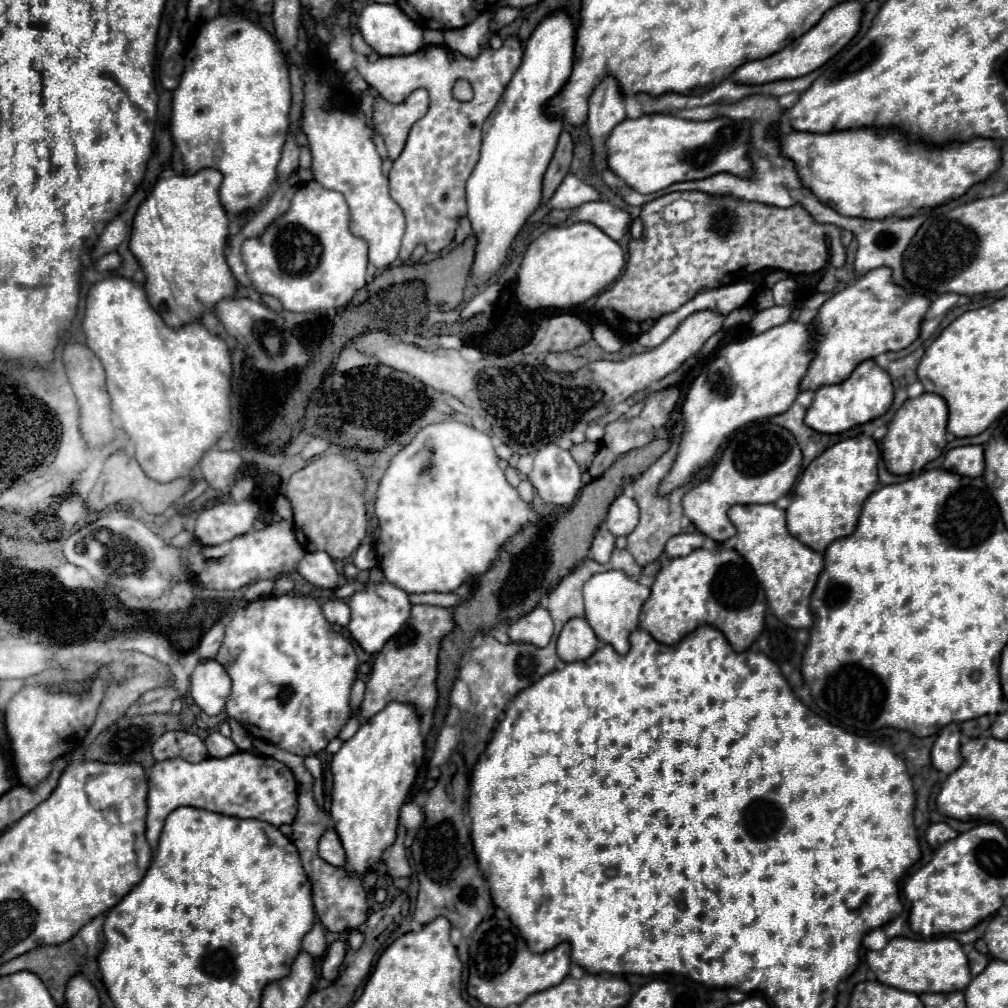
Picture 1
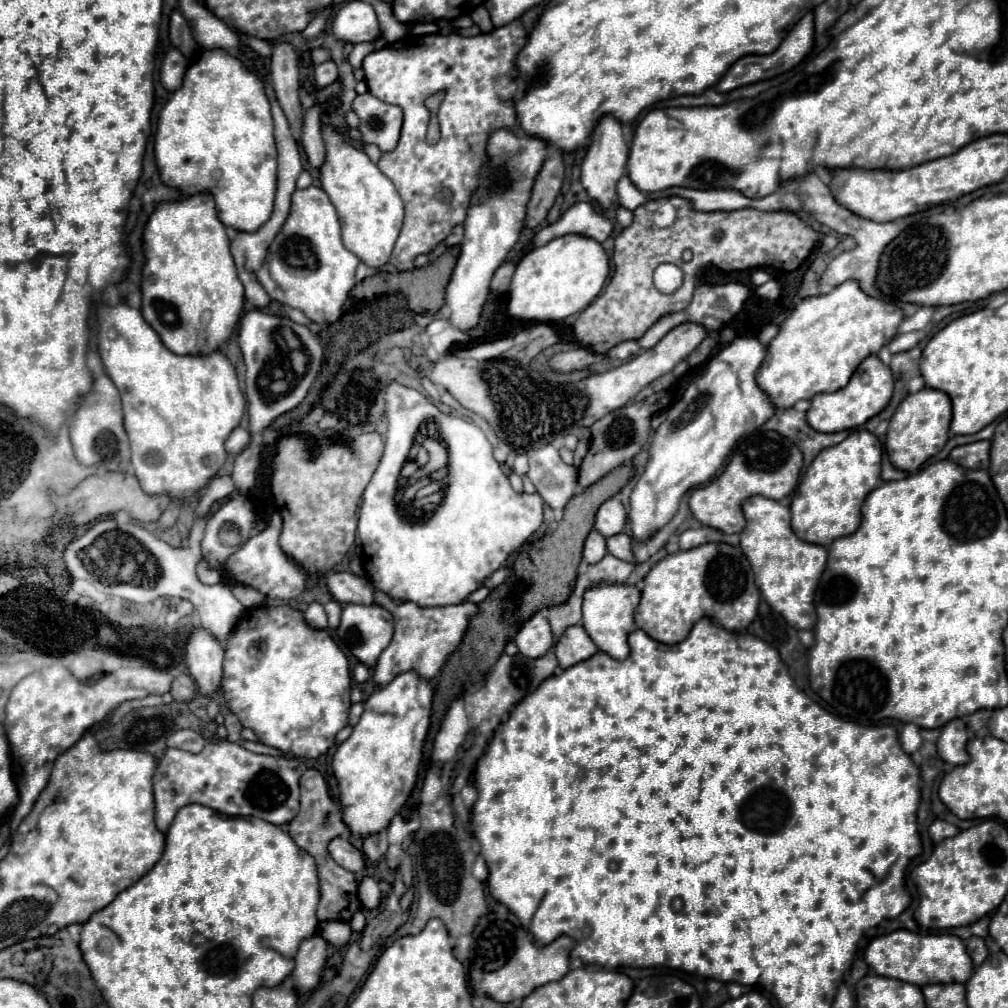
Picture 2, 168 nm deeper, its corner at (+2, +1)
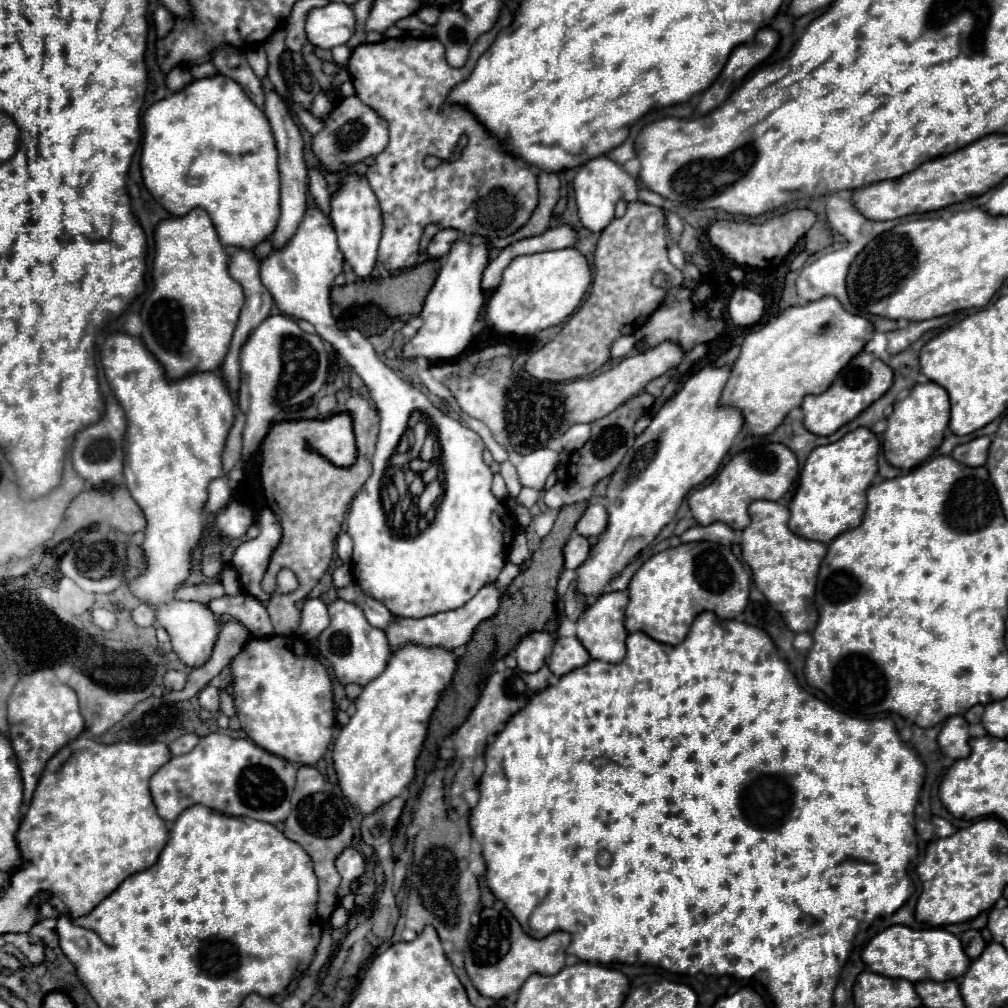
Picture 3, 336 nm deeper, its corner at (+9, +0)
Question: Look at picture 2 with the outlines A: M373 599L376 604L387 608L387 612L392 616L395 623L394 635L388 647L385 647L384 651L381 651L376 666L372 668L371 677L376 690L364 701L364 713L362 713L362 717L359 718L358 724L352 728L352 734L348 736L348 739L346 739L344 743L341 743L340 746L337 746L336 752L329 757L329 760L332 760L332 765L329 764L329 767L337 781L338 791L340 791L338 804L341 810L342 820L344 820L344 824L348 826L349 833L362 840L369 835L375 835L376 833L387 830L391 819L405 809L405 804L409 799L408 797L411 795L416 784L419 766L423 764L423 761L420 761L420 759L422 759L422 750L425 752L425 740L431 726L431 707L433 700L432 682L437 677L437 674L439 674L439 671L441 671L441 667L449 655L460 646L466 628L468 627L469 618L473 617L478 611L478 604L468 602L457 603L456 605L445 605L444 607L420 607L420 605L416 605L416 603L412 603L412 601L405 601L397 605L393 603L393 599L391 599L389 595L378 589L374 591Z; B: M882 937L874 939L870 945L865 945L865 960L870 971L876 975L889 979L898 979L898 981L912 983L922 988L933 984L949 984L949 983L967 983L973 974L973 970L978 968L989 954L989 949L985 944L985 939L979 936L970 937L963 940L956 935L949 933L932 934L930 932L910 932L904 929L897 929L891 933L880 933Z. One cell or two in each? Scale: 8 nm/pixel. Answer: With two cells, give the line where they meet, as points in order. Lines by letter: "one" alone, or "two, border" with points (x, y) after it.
A: two, border (431, 683), (417, 673), (401, 673), (385, 686), (381, 686), (376, 690)
B: two, border (964, 941), (966, 952), (975, 967)

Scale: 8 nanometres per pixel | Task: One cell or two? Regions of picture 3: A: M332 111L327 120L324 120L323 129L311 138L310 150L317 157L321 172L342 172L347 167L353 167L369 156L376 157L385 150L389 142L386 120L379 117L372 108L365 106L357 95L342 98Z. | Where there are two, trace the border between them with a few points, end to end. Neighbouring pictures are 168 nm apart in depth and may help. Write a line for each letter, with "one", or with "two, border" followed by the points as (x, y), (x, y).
A: one

